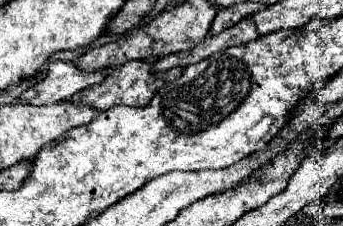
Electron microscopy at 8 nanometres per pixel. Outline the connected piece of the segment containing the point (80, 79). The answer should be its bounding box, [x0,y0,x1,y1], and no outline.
[20,61,106,107]

